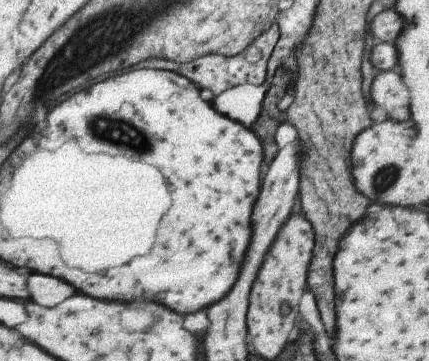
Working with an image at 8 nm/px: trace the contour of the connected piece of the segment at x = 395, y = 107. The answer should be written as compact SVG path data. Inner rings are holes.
M379 71L371 83L371 98L397 122L409 120L409 94L399 72Z

